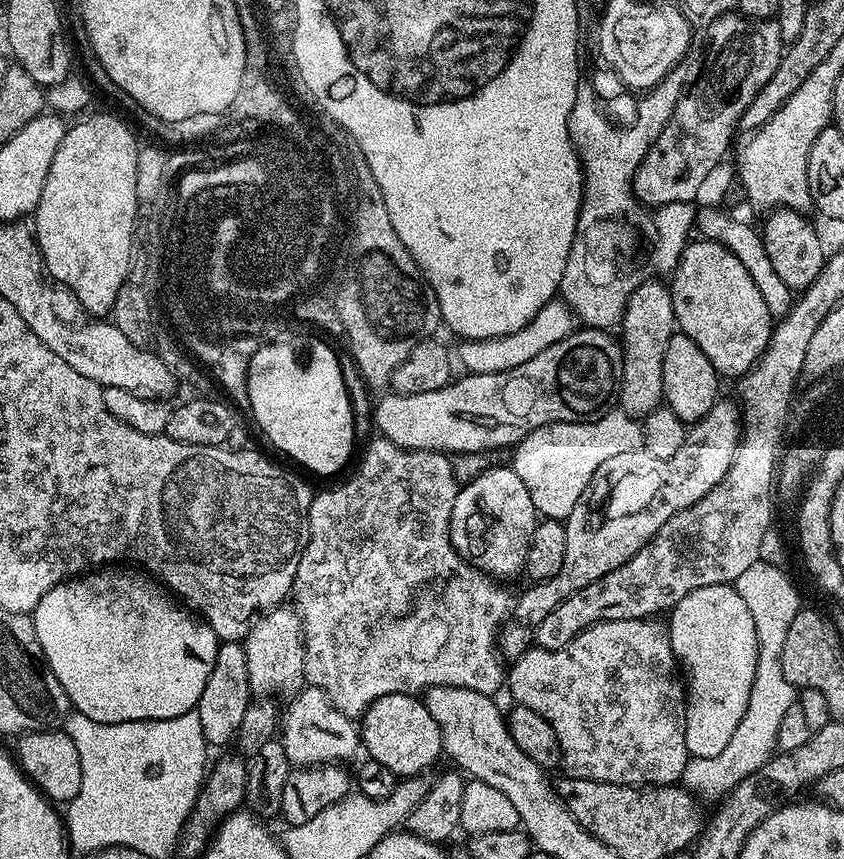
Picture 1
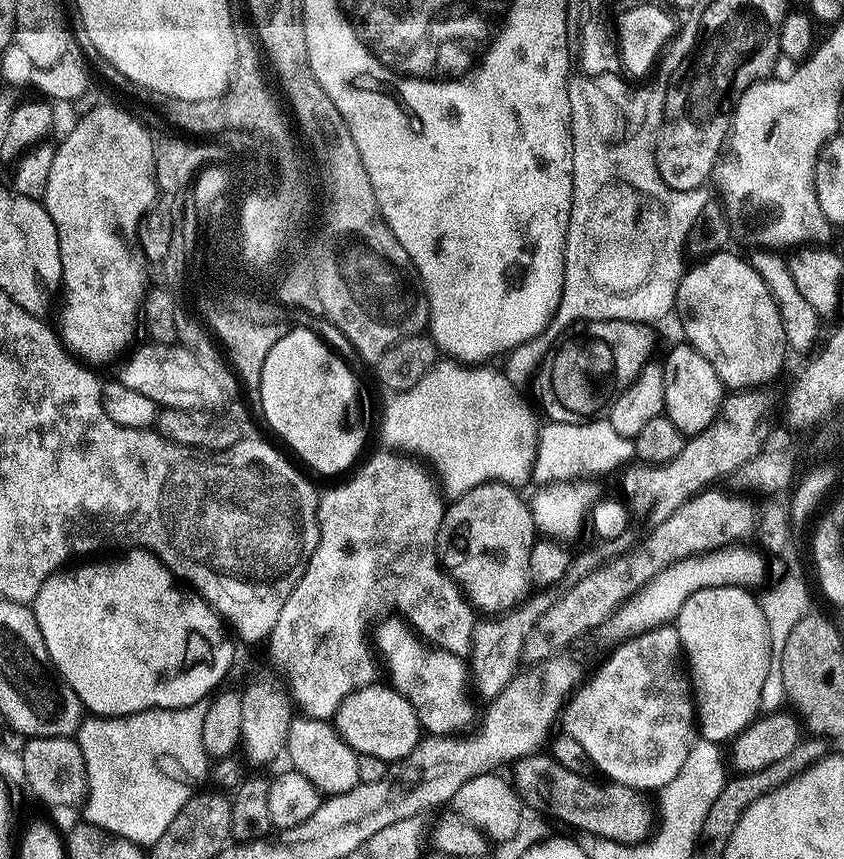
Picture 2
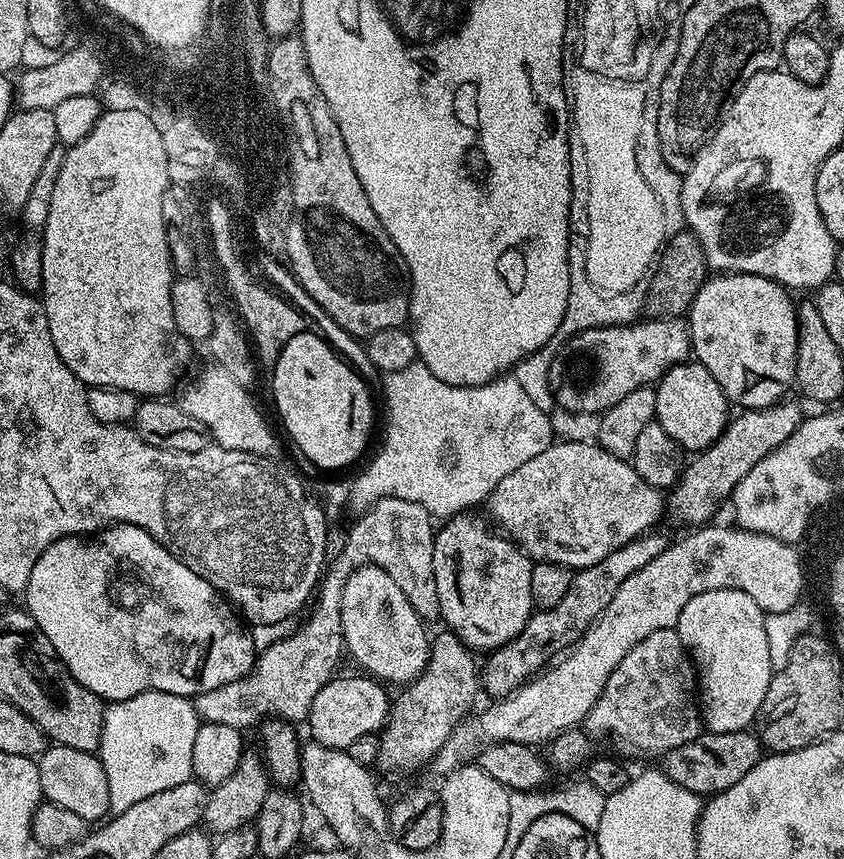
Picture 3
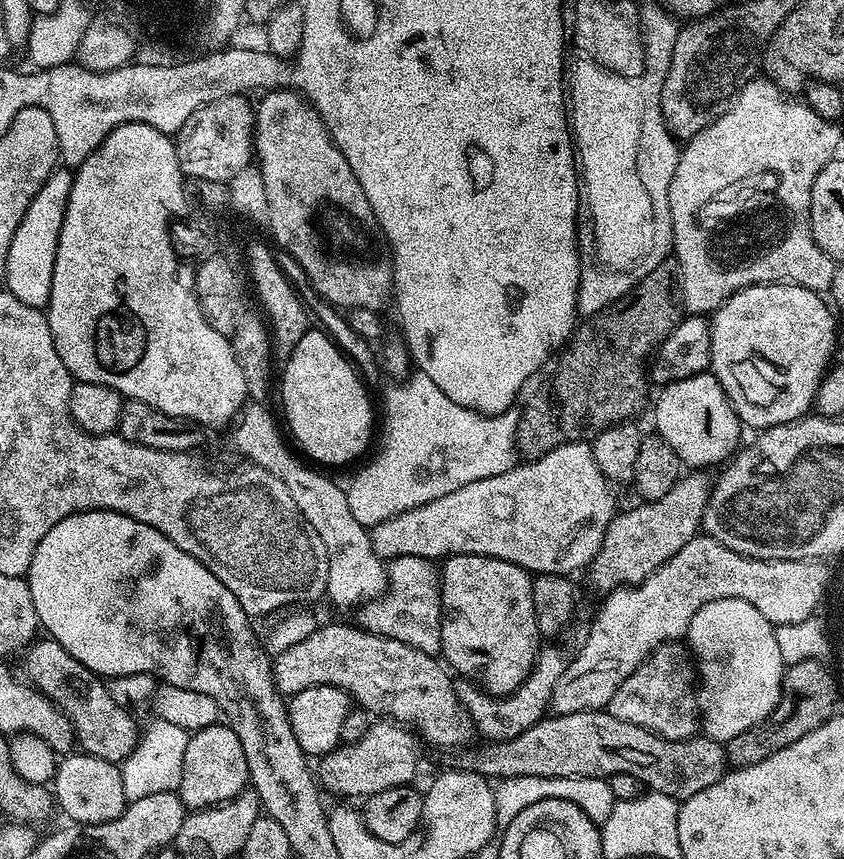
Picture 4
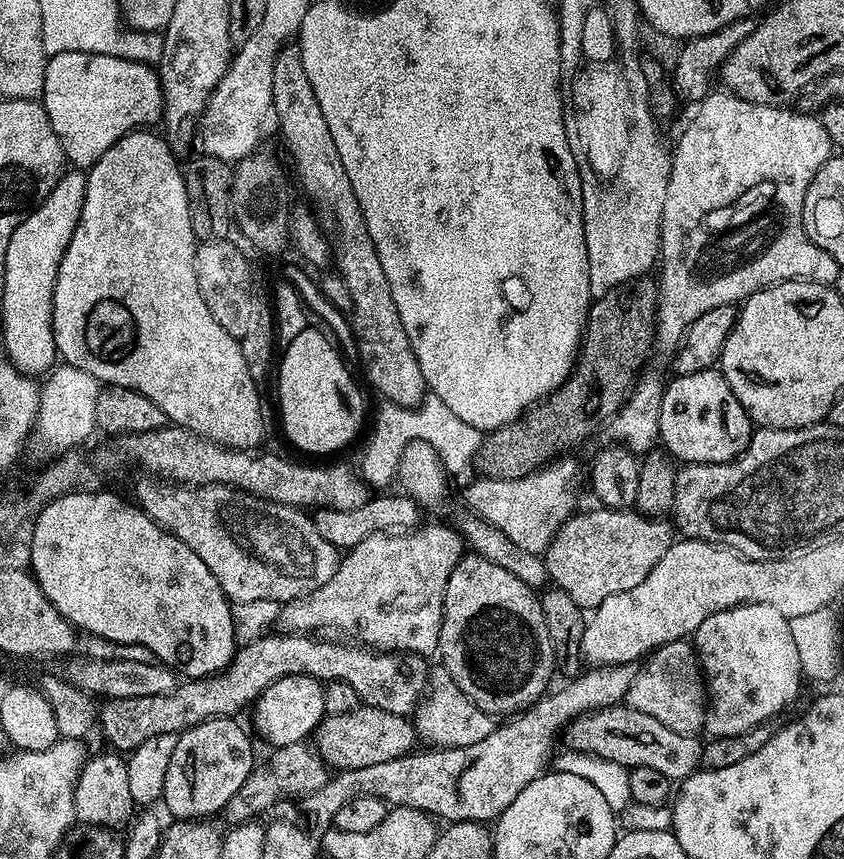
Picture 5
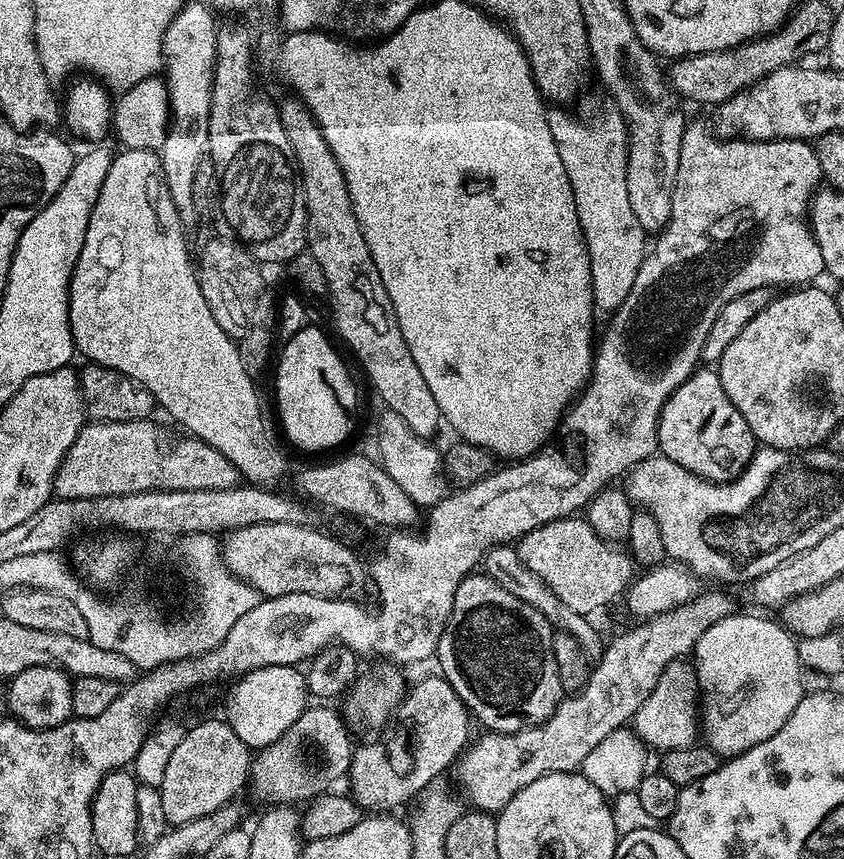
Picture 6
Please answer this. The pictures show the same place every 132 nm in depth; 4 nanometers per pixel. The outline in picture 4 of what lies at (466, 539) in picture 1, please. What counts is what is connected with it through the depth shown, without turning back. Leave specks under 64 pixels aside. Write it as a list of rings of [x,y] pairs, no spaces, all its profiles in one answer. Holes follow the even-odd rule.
[[[450,556],[443,564],[444,572],[442,568],[438,576],[442,622],[440,652],[447,667],[457,677],[475,682],[492,697],[513,695],[518,689],[516,687],[531,677],[542,644],[534,622],[533,577],[525,568],[493,556]]]

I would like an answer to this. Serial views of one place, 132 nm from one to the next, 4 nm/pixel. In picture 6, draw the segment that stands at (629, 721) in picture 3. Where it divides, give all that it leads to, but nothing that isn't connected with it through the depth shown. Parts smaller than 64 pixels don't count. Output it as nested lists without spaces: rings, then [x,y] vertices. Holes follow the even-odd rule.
[[[687,659],[670,662],[658,678],[658,686],[650,690],[650,698],[642,702],[634,717],[634,729],[649,749],[660,748],[661,753],[693,747],[698,740],[698,705],[701,703],[700,683],[695,663]]]

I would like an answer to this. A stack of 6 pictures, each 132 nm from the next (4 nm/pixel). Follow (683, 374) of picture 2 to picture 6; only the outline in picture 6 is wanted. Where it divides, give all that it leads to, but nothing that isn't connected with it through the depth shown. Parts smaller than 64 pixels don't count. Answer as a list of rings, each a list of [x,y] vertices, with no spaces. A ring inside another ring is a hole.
[[[704,371],[708,372],[693,372],[691,378],[670,394],[660,415],[656,439],[662,455],[678,462],[678,466],[686,466],[686,470],[704,480],[726,484],[746,471],[756,453],[758,441],[750,426],[746,426],[746,418],[742,418],[734,402],[730,402],[719,371]]]

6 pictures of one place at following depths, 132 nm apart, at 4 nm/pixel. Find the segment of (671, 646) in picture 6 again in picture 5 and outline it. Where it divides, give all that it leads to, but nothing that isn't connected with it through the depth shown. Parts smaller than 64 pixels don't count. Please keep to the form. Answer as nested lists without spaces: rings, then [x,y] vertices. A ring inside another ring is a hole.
[[[610,664],[607,666],[592,666],[587,669],[583,674],[569,679],[565,688],[560,688],[549,691],[547,694],[540,697],[536,701],[535,705],[517,715],[520,724],[515,724],[512,719],[508,722],[512,725],[512,728],[508,728],[508,732],[502,732],[498,726],[496,726],[491,734],[492,740],[488,737],[482,739],[478,745],[462,746],[461,748],[440,748],[439,750],[428,750],[430,752],[420,752],[416,750],[409,756],[403,756],[402,758],[394,758],[390,762],[378,762],[378,766],[364,766],[358,768],[341,769],[334,775],[331,775],[326,783],[323,784],[320,790],[316,790],[314,794],[308,795],[304,801],[301,801],[301,808],[304,808],[305,812],[310,814],[311,818],[318,824],[333,823],[336,819],[337,812],[342,810],[346,806],[347,802],[352,802],[356,798],[374,797],[384,801],[389,806],[407,806],[409,808],[416,808],[419,812],[426,812],[429,816],[436,818],[441,816],[444,822],[455,822],[458,820],[475,820],[477,822],[492,822],[495,821],[497,816],[500,816],[506,810],[506,806],[510,806],[510,802],[514,802],[514,798],[518,798],[518,794],[522,794],[522,790],[526,790],[526,786],[530,786],[530,782],[534,782],[540,776],[543,776],[545,772],[549,771],[550,765],[553,763],[554,753],[557,751],[556,740],[558,744],[558,737],[568,728],[570,724],[577,717],[581,717],[585,714],[592,712],[598,712],[601,708],[611,708],[619,705],[621,701],[627,697],[628,687],[632,684],[632,681],[636,679],[638,668],[636,664]]]

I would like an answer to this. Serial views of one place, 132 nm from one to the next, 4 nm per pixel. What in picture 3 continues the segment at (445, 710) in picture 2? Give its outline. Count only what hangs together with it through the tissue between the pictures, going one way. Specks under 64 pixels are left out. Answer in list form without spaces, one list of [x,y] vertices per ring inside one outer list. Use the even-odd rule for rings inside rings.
[[[366,564],[349,574],[346,586],[342,590],[342,602],[340,603],[340,617],[342,618],[342,634],[344,635],[344,647],[347,655],[353,656],[358,663],[361,664],[363,671],[367,675],[375,678],[377,681],[383,682],[385,685],[400,684],[396,686],[407,686],[413,680],[417,680],[428,665],[429,649],[430,649],[430,632],[427,632],[425,621],[421,620],[420,615],[414,610],[414,606],[406,598],[406,594],[402,590],[402,586],[398,586],[398,582],[394,582],[394,578],[390,578],[390,574],[386,574],[386,570],[376,567],[374,564]]]

